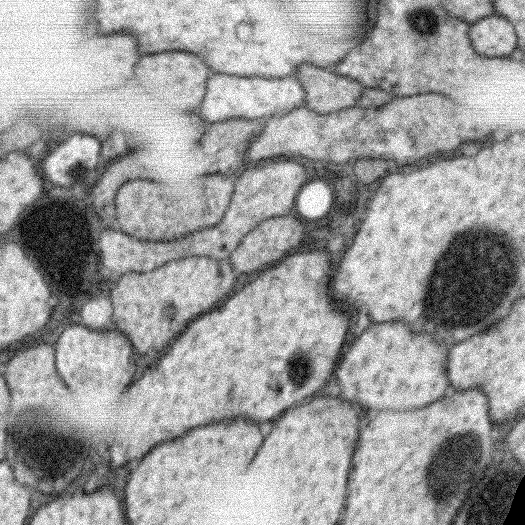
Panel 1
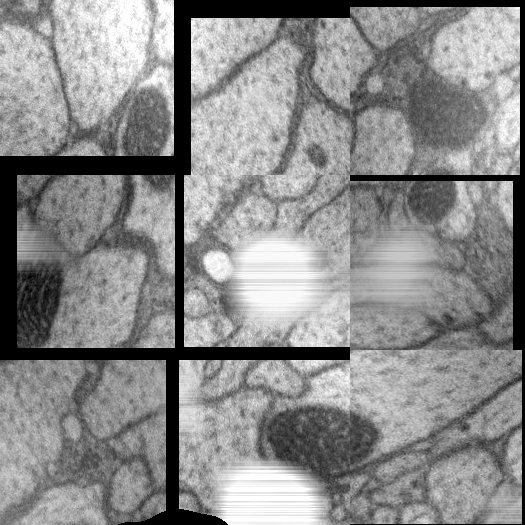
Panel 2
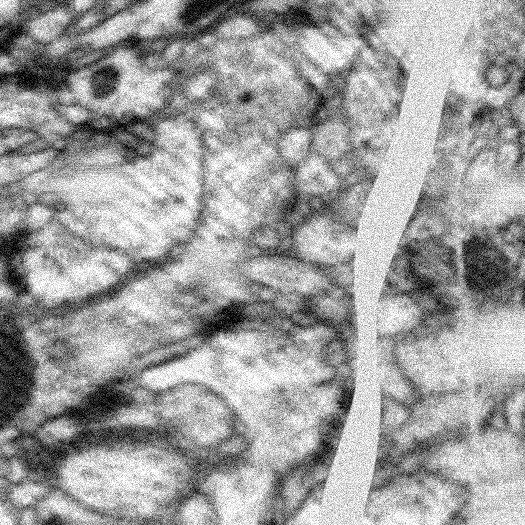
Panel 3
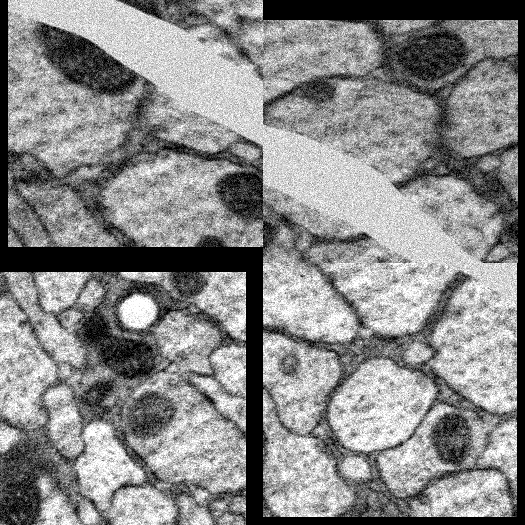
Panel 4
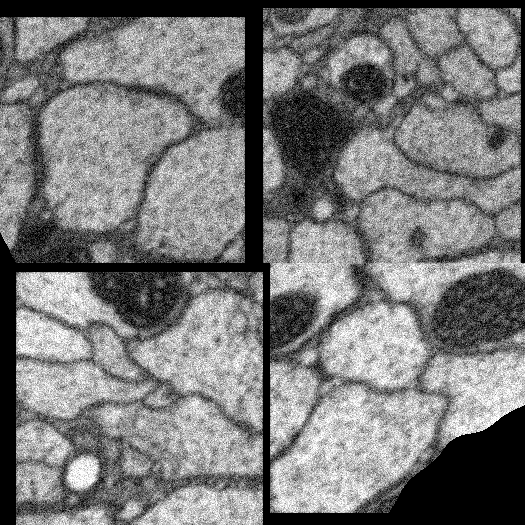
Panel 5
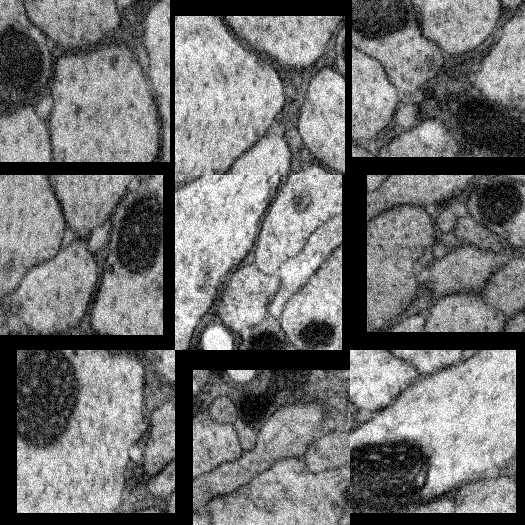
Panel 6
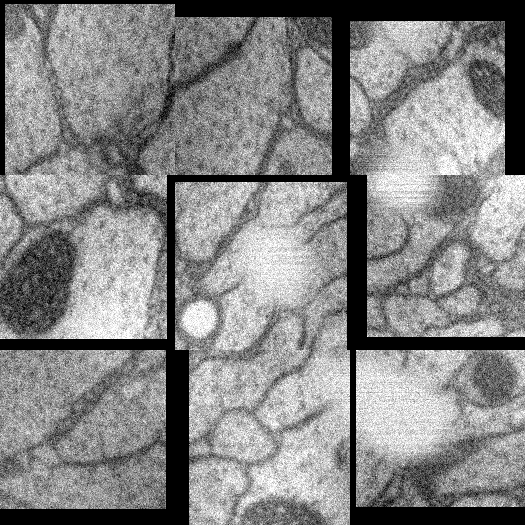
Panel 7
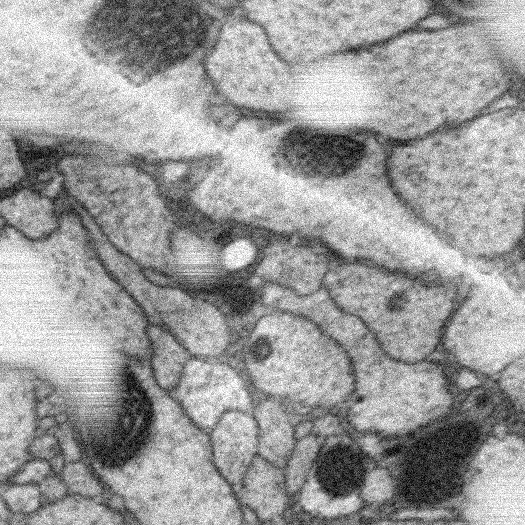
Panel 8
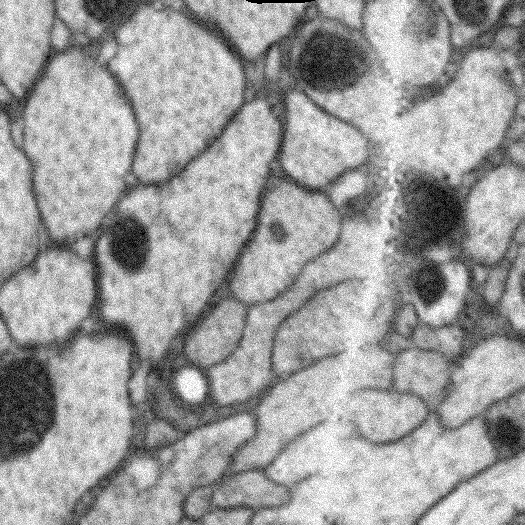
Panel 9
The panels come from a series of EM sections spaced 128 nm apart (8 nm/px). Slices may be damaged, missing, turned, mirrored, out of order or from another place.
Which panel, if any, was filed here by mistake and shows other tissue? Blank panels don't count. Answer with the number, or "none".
3

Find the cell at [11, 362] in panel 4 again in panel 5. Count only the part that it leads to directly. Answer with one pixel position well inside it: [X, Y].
[211, 347]

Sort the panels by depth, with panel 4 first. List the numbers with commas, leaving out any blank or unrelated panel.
4, 6, 8, 2, 5, 9, 1, 7

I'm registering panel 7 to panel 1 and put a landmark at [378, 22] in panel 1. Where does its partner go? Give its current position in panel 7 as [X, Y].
[245, 522]

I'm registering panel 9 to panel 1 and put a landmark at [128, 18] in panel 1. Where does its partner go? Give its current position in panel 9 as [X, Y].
[441, 454]

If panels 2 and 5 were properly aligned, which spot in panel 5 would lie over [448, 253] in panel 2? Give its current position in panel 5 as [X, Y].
[385, 36]

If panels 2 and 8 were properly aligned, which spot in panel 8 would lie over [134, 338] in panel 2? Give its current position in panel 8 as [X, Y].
[147, 166]

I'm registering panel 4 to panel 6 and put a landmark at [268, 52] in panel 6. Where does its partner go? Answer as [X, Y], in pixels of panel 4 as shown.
[454, 323]

